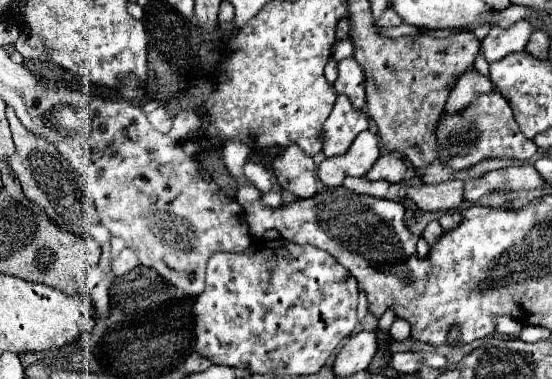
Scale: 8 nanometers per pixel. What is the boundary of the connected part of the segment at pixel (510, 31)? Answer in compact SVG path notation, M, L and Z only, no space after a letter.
M525 20L515 22L507 30L503 30L503 28L491 28L489 34L481 40L479 52L483 54L483 58L489 64L493 64L493 62L505 58L511 52L525 50L531 32L533 32L533 28Z

